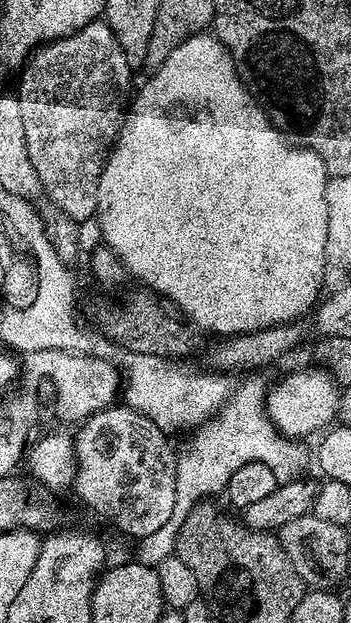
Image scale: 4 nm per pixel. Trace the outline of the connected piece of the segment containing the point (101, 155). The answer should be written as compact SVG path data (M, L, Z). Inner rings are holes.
M99 19L82 26L70 36L37 48L19 73L18 99L22 106L22 127L26 130L30 162L34 162L43 195L48 195L60 207L59 211L73 222L91 221L96 215L100 175L130 104L133 91L131 66L130 57L122 50L108 23Z

